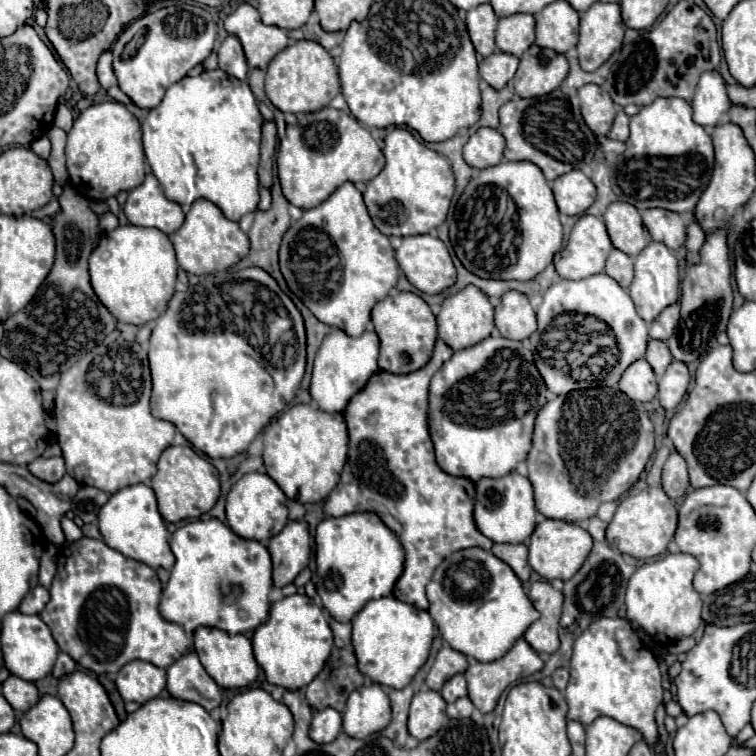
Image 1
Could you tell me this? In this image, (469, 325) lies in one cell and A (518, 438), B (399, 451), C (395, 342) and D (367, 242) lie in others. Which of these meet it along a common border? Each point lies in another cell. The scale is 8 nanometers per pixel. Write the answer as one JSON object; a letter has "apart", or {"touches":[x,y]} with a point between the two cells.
{"A":{"touches":[475,343]},"B":{"touches":[446,344]},"C":{"touches":[436,325]},"D":"apart"}

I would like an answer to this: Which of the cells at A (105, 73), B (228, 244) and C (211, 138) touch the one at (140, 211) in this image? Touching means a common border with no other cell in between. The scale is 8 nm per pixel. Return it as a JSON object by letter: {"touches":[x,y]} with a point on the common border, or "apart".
{"A":"apart","B":{"touches":[181,223]},"C":{"touches":[164,192]}}

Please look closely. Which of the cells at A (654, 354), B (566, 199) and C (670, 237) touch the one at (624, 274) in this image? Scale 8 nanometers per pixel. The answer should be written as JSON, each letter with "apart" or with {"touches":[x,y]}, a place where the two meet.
{"A":"apart","B":"apart","C":"apart"}

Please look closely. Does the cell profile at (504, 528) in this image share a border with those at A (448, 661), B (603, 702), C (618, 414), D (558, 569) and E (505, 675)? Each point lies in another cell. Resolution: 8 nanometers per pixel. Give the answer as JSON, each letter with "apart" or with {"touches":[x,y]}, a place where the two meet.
{"A":"apart","B":"apart","C":{"touches":[532,493]},"D":{"touches":[532,532]},"E":"apart"}

